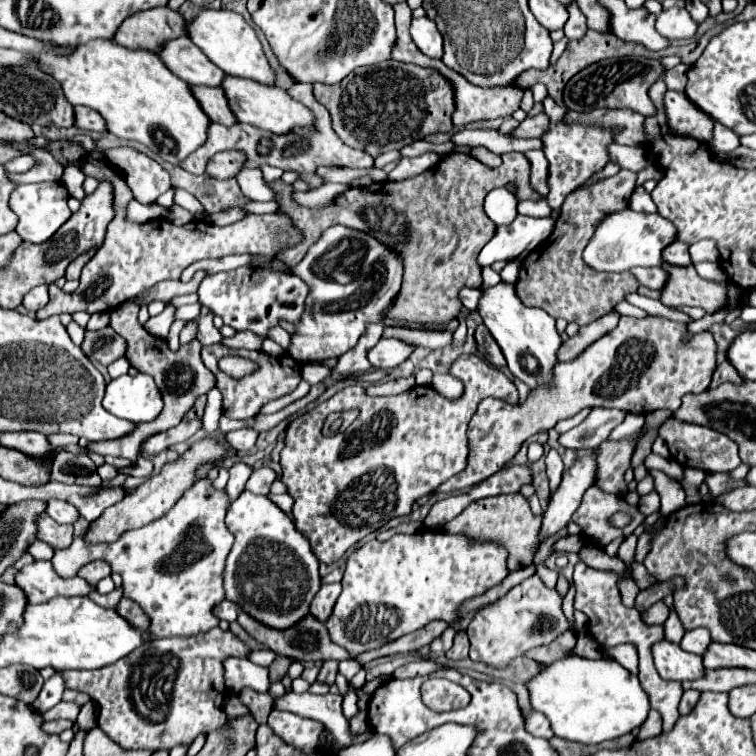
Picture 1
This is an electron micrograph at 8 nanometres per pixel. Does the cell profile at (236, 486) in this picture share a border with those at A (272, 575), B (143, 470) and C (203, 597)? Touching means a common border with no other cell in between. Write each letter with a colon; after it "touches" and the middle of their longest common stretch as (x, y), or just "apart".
A: touches (239, 495)
B: apart
C: touches (227, 494)

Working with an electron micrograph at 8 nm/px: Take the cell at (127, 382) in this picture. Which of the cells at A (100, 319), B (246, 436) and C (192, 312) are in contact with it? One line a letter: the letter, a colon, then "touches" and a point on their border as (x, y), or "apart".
A: apart
B: apart
C: apart

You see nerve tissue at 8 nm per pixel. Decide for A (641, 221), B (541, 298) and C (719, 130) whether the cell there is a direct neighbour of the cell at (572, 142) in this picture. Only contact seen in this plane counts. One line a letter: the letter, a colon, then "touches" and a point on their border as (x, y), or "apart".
A: apart
B: touches (566, 196)
C: apart

